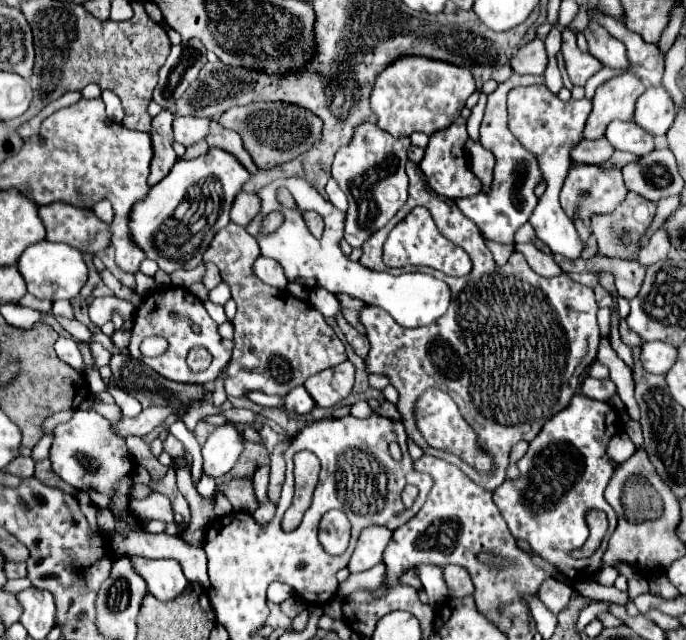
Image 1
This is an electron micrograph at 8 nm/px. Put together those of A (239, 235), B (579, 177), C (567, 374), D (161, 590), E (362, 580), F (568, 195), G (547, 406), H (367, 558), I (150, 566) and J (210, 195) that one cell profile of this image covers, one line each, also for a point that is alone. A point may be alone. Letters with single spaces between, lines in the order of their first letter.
A
B F
C G
D I
E
H
J

